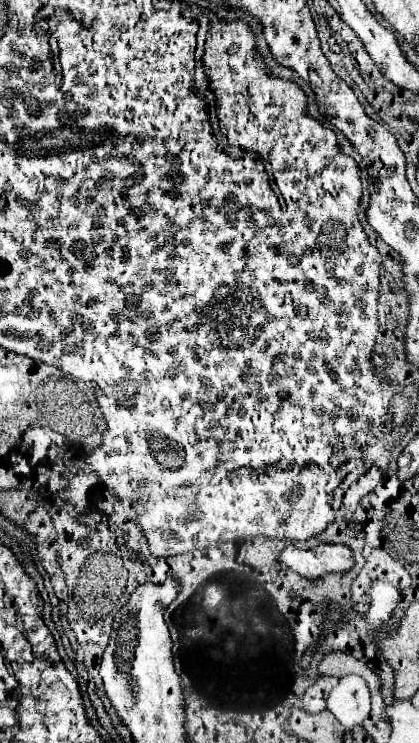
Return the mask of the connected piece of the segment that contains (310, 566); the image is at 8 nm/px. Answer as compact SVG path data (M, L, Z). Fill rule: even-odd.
M321 543L315 549L299 549L289 545L281 553L281 561L307 579L319 579L325 573L347 571L355 563L353 551L347 545L329 543Z

